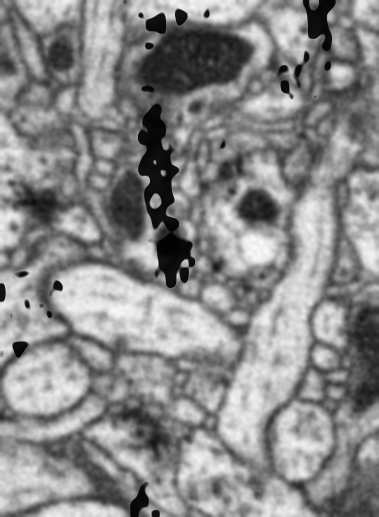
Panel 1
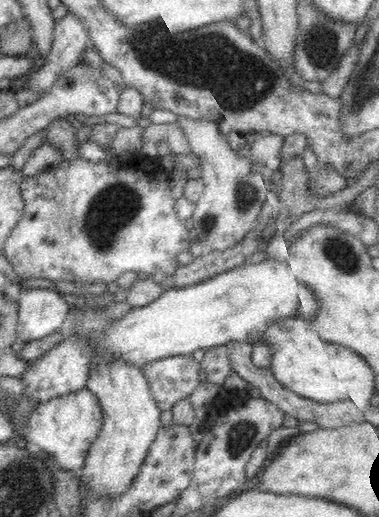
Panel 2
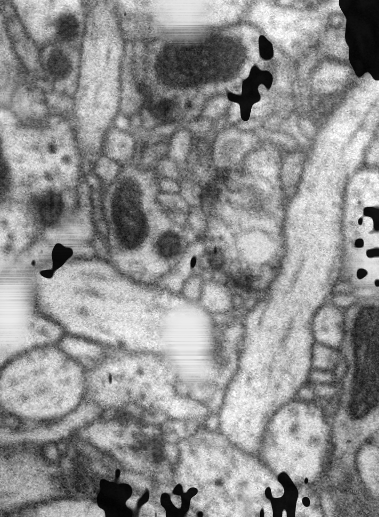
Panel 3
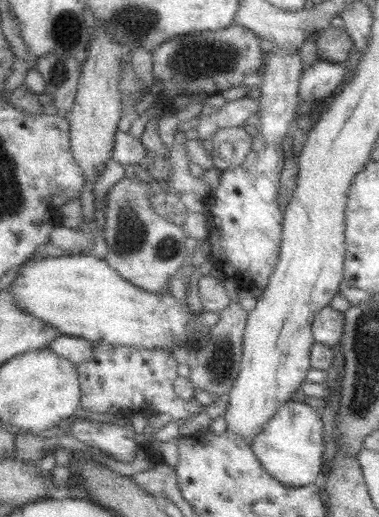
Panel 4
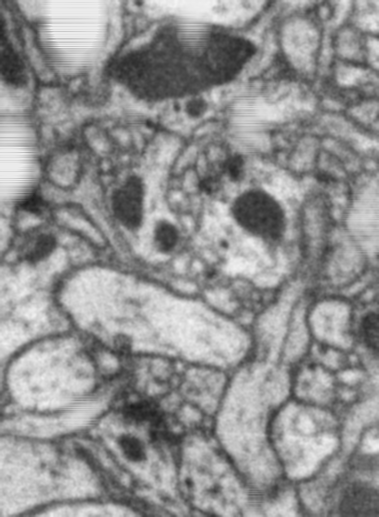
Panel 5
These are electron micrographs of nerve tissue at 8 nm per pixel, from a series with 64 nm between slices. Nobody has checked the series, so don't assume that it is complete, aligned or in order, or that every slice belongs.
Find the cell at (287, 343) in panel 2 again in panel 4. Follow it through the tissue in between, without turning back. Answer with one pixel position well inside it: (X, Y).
(38, 391)

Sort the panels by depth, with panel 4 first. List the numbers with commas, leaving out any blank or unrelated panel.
4, 3, 1, 5, 2

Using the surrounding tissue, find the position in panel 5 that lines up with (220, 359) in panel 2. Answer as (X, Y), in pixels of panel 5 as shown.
(153, 368)

